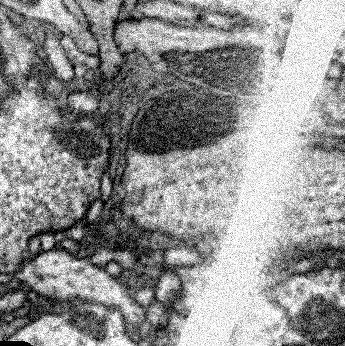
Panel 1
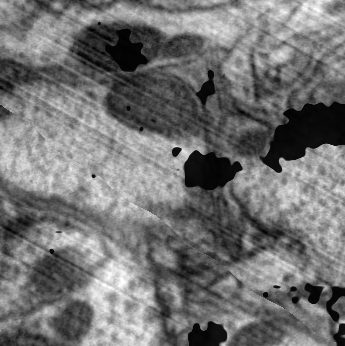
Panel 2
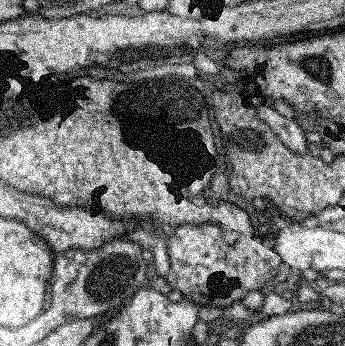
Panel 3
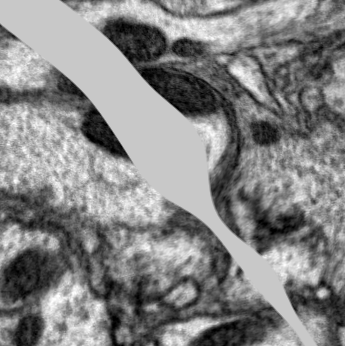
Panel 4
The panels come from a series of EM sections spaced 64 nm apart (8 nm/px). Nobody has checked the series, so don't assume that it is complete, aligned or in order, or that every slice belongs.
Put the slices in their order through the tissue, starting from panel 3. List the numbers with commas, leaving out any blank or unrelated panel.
3, 4, 2, 1

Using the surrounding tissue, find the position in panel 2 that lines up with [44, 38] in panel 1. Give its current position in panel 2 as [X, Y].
[314, 44]

